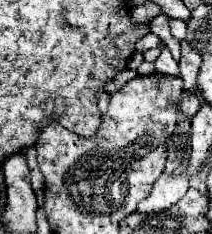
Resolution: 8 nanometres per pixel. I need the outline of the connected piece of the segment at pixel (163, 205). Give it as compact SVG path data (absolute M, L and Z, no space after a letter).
M162 173L160 179L154 183L152 193L138 203L138 211L140 213L164 211L170 205L174 205L176 201L180 201L186 191L188 191L188 175L184 175L184 173L182 175Z

